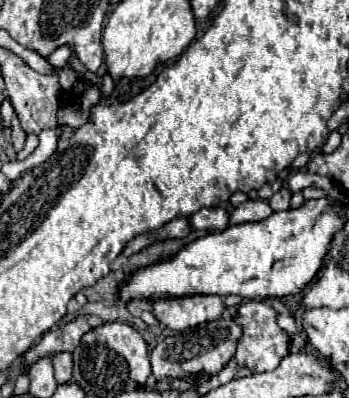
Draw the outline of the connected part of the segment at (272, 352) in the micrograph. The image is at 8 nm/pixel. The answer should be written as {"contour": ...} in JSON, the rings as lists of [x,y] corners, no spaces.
{"contour":[[[249,301],[249,303],[239,307],[239,313],[237,313],[235,321],[243,327],[243,339],[239,341],[235,359],[241,367],[251,367],[257,373],[271,371],[271,369],[275,369],[275,361],[281,361],[281,357],[285,357],[289,353],[287,351],[289,335],[277,325],[275,317],[277,317],[275,309],[261,303],[261,301]]]}

